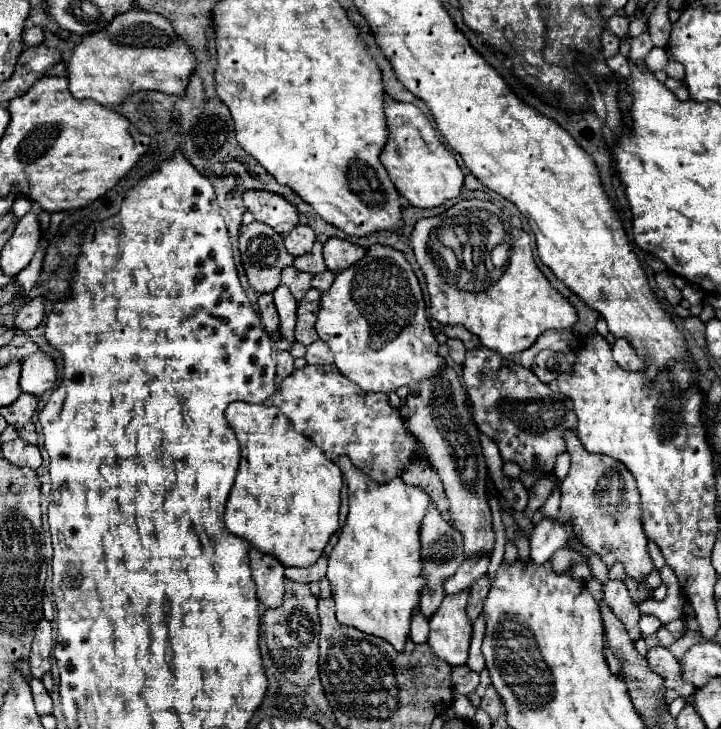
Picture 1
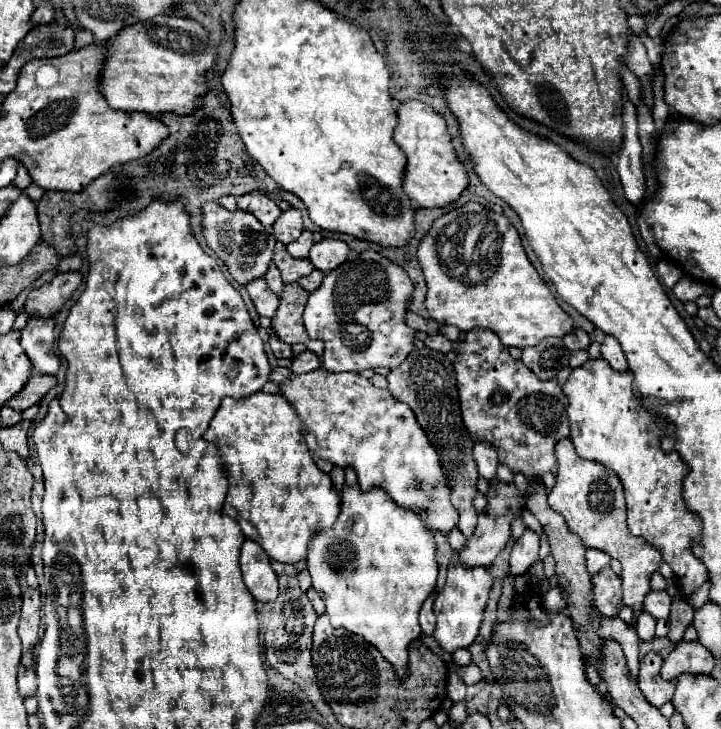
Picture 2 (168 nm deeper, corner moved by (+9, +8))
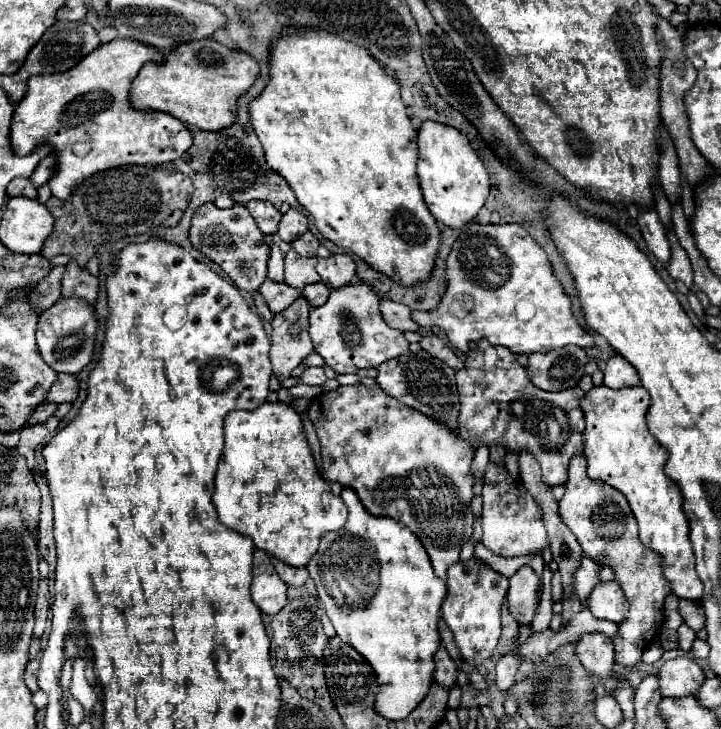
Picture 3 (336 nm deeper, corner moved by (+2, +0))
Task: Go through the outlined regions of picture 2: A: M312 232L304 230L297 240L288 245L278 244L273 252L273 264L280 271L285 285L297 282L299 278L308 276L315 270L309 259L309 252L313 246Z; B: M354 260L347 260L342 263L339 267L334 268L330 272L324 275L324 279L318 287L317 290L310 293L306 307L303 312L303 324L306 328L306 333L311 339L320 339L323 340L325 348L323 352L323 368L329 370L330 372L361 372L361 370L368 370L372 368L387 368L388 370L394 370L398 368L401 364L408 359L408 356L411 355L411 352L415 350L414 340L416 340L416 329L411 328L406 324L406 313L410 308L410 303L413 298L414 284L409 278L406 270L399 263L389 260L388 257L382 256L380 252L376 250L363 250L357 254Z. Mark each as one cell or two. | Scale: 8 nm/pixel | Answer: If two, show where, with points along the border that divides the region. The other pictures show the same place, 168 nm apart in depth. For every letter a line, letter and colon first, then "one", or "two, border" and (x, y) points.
A: two, border (285, 245), (285, 250), (293, 257), (308, 259)
B: one

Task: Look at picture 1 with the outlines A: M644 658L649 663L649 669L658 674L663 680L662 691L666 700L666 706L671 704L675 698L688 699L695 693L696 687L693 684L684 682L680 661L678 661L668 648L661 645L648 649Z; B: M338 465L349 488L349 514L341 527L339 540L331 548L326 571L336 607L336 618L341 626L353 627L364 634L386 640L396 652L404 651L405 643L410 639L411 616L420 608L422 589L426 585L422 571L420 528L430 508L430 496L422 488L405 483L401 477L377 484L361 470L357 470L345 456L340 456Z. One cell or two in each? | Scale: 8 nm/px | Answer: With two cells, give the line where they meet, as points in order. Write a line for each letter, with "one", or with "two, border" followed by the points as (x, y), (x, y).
A: one
B: one

